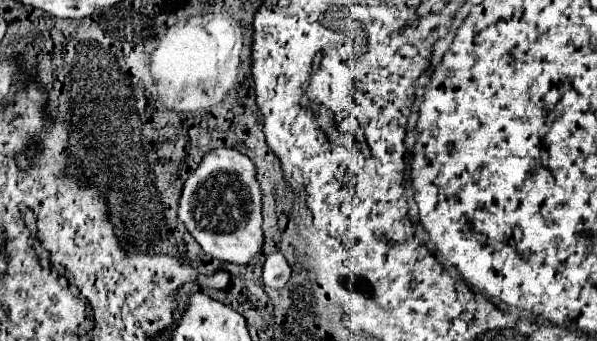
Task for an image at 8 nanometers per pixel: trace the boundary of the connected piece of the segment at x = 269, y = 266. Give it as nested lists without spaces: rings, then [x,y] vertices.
[[[271,253],[263,263],[263,283],[271,289],[281,289],[291,277],[291,267],[281,253]]]

